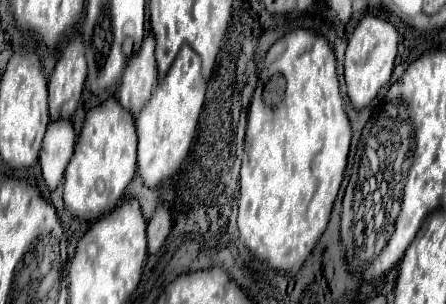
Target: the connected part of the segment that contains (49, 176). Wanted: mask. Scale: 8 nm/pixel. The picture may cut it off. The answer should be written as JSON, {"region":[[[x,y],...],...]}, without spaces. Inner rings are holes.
{"region":[[[57,119],[49,123],[49,131],[45,133],[41,145],[41,171],[49,189],[55,189],[65,173],[65,167],[73,155],[75,131],[69,119]]]}

